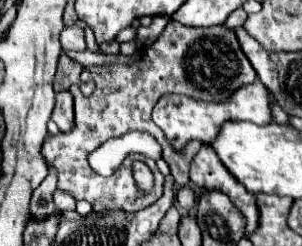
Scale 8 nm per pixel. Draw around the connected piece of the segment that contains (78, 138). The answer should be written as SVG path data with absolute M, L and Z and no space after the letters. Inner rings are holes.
M170 20L164 28L164 32L156 38L156 42L142 52L142 62L134 66L90 66L82 70L80 76L82 82L94 80L96 90L92 96L84 96L80 92L80 84L72 84L70 92L74 96L74 112L76 122L72 132L62 132L54 138L48 138L42 146L42 154L46 158L46 164L52 164L60 172L60 190L70 192L76 200L86 200L92 204L92 210L114 210L122 208L126 212L136 212L146 208L150 202L158 200L164 192L165 179L156 166L156 162L144 156L144 154L130 154L124 160L124 166L110 178L98 176L88 166L88 154L96 150L102 142L106 142L112 136L122 136L132 130L148 132L152 134L162 150L164 160L168 166L188 166L194 154L200 150L202 143L198 140L190 141L182 152L174 152L172 148L166 148L166 136L164 132L152 122L152 108L158 102L160 96L178 92L192 98L212 100L220 102L226 100L234 90L238 90L242 84L250 84L256 80L256 72L244 52L238 46L238 40L234 32L226 26L208 26L208 28L192 28L178 24L176 20ZM132 162L144 162L154 175L154 186L150 192L140 192L134 176L132 176Z

